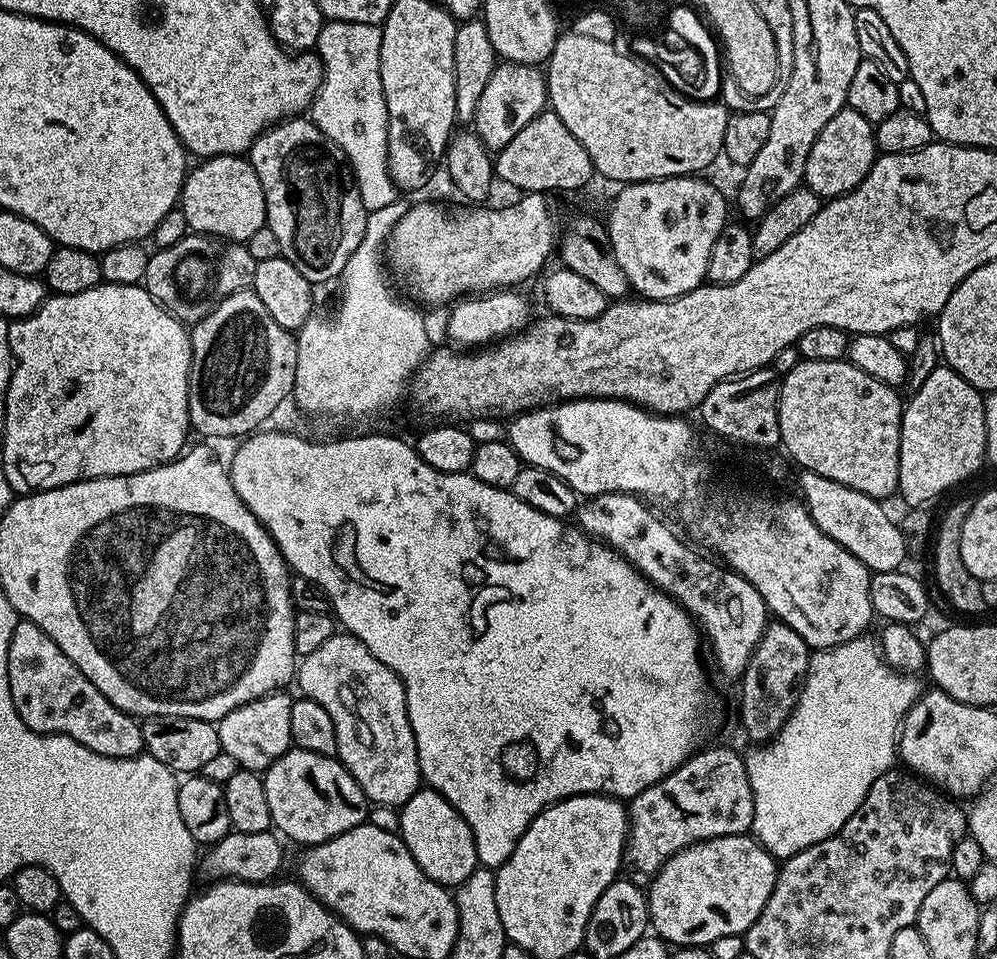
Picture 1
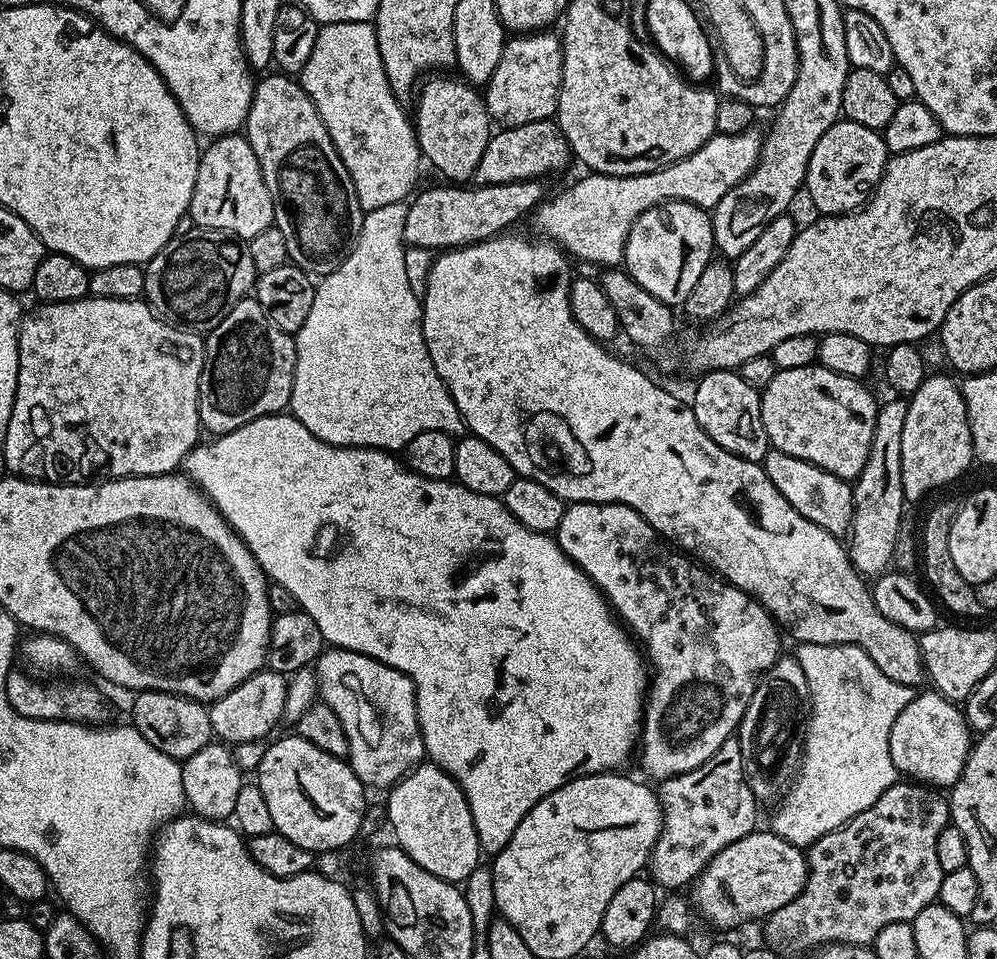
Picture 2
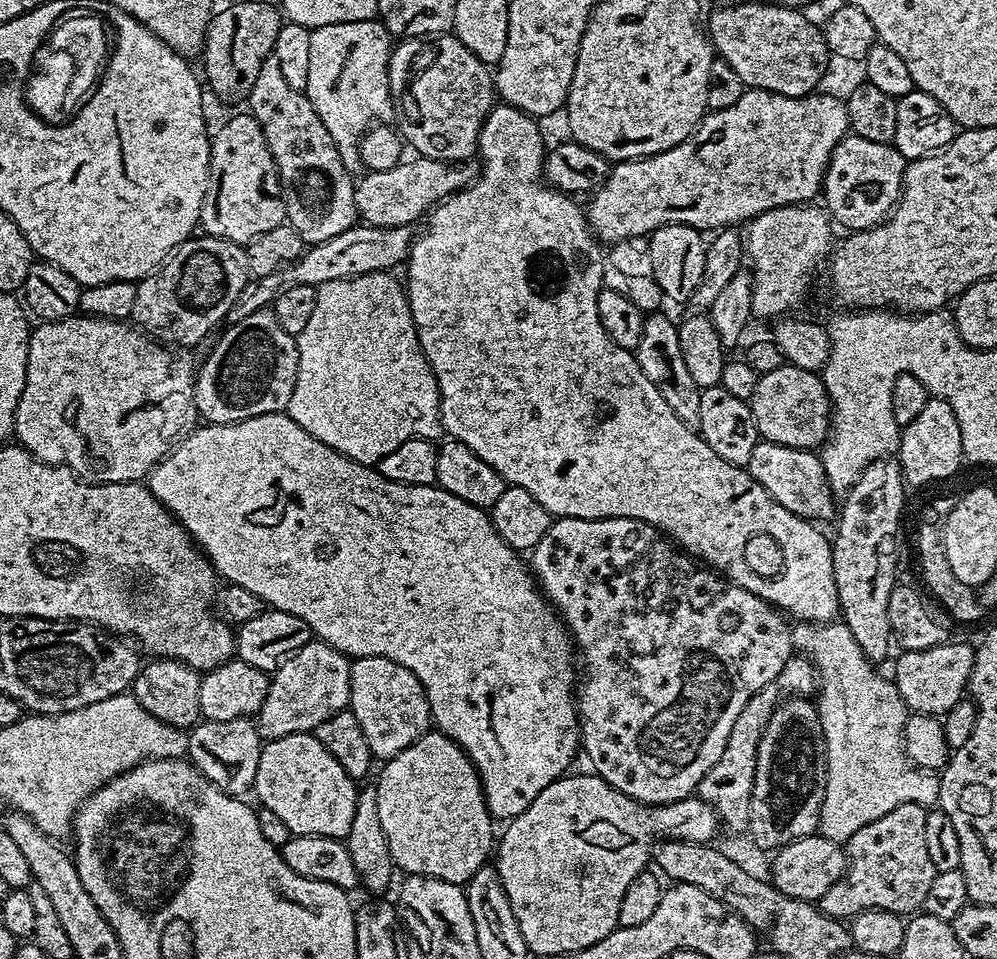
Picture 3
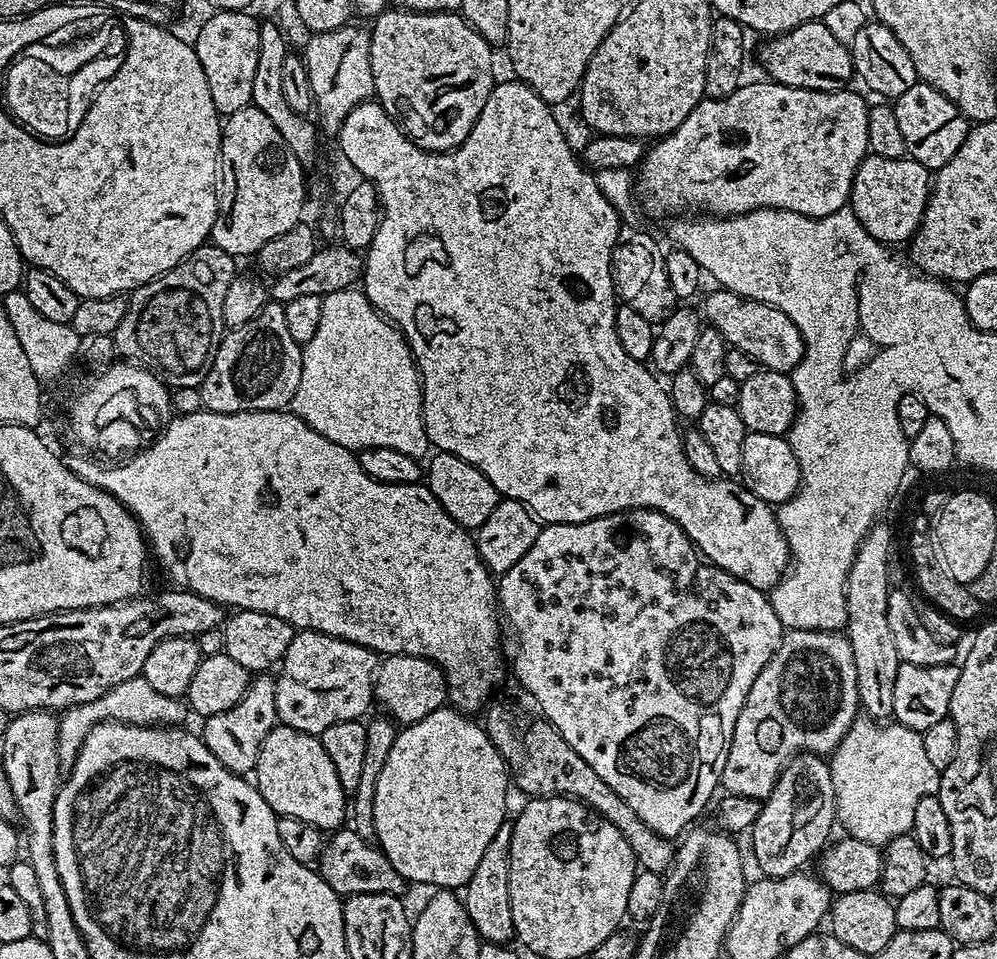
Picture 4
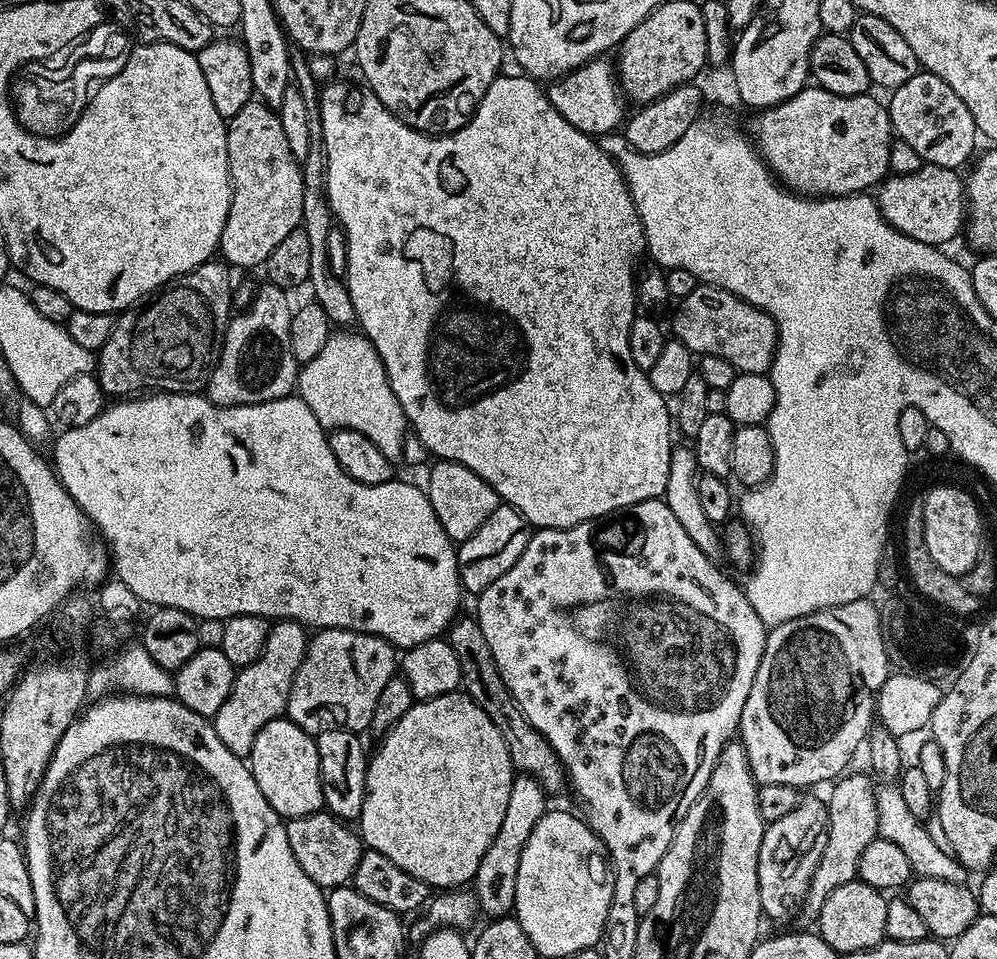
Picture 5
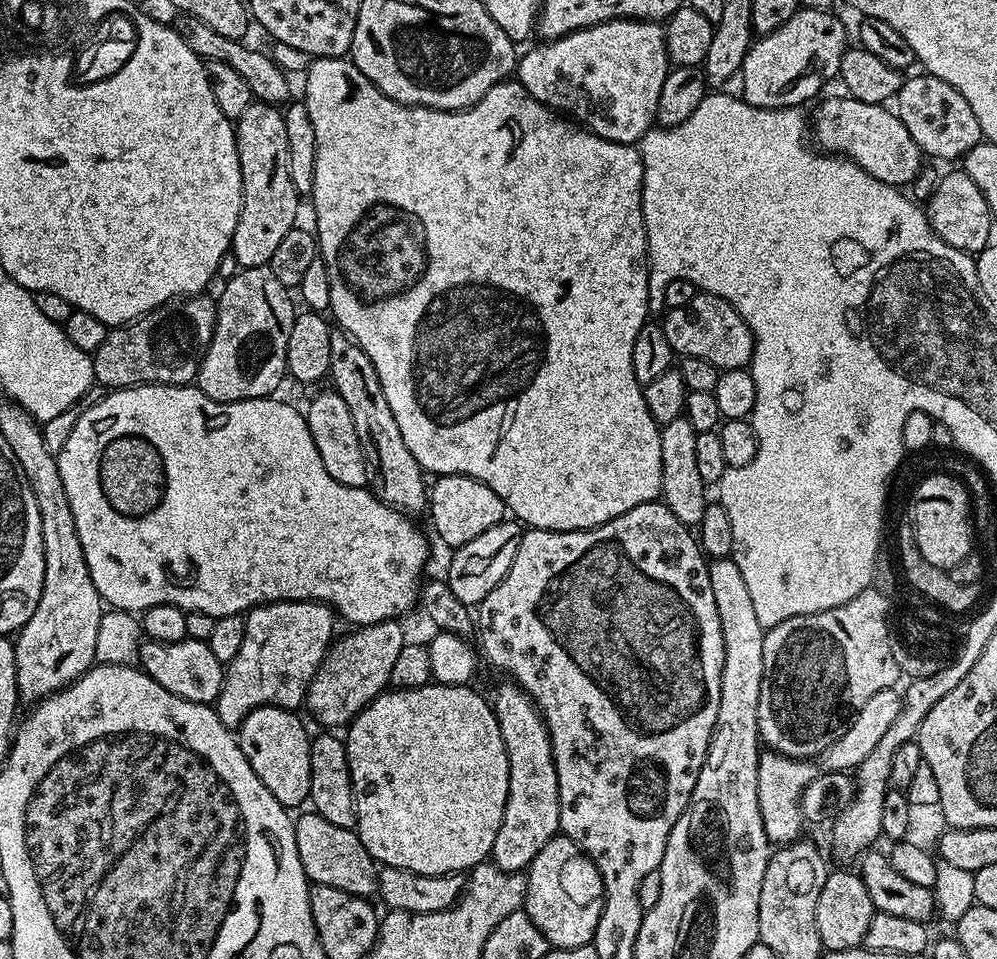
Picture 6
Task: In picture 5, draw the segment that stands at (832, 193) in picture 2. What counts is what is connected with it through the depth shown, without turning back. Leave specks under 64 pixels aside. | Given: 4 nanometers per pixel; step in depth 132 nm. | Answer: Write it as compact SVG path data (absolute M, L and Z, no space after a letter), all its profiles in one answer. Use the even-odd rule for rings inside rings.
M924 164L914 174L892 174L879 185L874 199L880 212L884 216L884 223L889 228L898 230L910 238L914 238L919 244L934 244L948 246L956 235L961 235L966 224L966 184L955 168L943 168L933 164Z

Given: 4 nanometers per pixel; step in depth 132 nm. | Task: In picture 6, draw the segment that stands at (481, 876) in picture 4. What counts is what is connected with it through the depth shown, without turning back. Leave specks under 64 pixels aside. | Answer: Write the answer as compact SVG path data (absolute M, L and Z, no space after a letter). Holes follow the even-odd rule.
M504 682L496 688L496 697L491 697L492 711L496 713L502 738L508 755L508 797L506 810L502 814L502 826L498 826L498 838L494 838L491 863L498 865L503 872L524 872L532 859L560 832L560 803L558 802L558 774L554 766L552 739L548 727L544 725L536 703L520 689L515 682Z

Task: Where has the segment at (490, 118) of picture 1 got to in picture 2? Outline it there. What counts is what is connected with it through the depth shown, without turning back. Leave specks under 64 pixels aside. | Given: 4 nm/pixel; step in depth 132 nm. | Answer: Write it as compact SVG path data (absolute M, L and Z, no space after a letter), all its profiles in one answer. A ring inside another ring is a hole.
M543 30L516 34L505 43L498 70L494 70L483 93L489 117L497 125L517 128L526 122L550 120L555 117L562 82L564 46L561 37L552 32L554 31Z

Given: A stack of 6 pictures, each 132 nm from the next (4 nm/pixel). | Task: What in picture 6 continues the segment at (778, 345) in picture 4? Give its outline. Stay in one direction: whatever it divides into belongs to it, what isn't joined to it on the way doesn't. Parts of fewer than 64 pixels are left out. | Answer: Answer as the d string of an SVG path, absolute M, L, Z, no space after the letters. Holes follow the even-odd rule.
M697 291L695 298L681 308L669 308L663 313L662 327L666 342L670 342L673 353L683 358L693 356L713 364L715 368L748 368L752 363L754 340L750 326L721 296L709 292Z

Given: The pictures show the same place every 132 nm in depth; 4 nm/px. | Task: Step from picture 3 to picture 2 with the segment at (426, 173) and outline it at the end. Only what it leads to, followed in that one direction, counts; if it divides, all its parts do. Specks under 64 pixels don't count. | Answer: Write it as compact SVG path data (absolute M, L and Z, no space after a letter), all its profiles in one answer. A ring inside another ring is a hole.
M555 119L526 122L517 128L493 131L474 177L476 184L505 184L515 180L540 180L547 172L560 172L570 161L570 149Z

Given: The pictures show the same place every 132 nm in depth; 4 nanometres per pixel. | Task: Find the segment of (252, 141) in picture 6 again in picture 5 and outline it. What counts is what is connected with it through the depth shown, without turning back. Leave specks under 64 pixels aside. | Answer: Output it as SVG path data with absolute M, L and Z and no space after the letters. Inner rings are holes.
M259 98L246 102L246 106L227 121L227 126L232 201L230 214L226 214L226 226L222 226L218 252L233 269L252 268L255 264L263 265L274 246L278 246L286 234L301 227L301 161L290 154L290 142L286 142L279 115Z

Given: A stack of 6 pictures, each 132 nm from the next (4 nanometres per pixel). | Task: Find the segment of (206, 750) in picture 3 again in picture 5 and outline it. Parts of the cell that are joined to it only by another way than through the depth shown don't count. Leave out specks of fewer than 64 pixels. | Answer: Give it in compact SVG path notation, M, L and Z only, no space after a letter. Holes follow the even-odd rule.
M277 620L269 627L262 654L258 654L250 666L237 671L230 698L222 702L222 710L218 710L214 717L216 733L218 738L222 738L226 750L241 758L251 757L258 730L262 730L266 722L281 719L287 713L290 686L294 682L294 674L298 674L298 666L302 666L309 639L305 625L297 620Z

